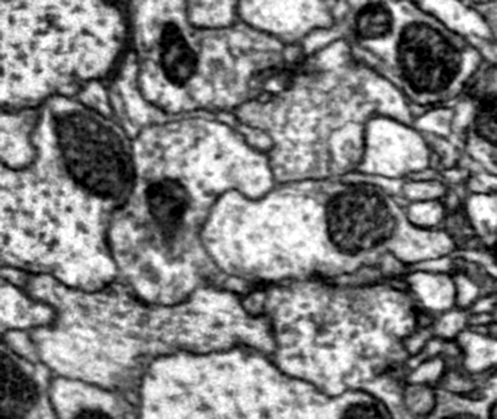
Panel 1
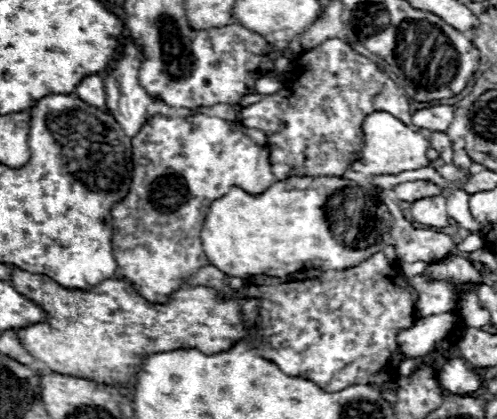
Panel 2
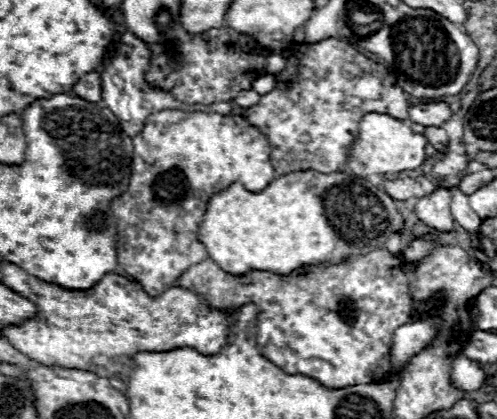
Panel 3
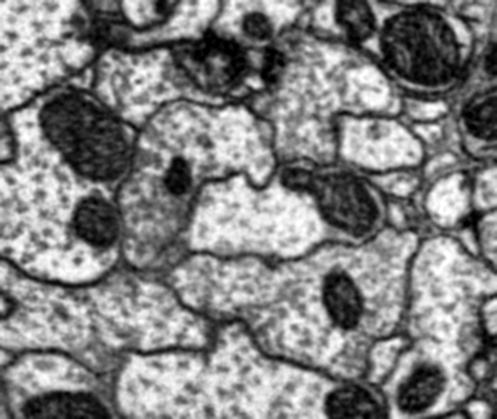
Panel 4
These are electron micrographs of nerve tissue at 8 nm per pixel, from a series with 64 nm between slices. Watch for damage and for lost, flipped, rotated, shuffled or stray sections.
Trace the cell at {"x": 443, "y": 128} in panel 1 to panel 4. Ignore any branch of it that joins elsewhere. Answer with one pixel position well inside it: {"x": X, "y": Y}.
{"x": 420, "y": 110}

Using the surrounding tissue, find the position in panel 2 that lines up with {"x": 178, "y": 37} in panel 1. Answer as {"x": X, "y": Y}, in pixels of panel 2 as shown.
{"x": 178, "y": 37}

